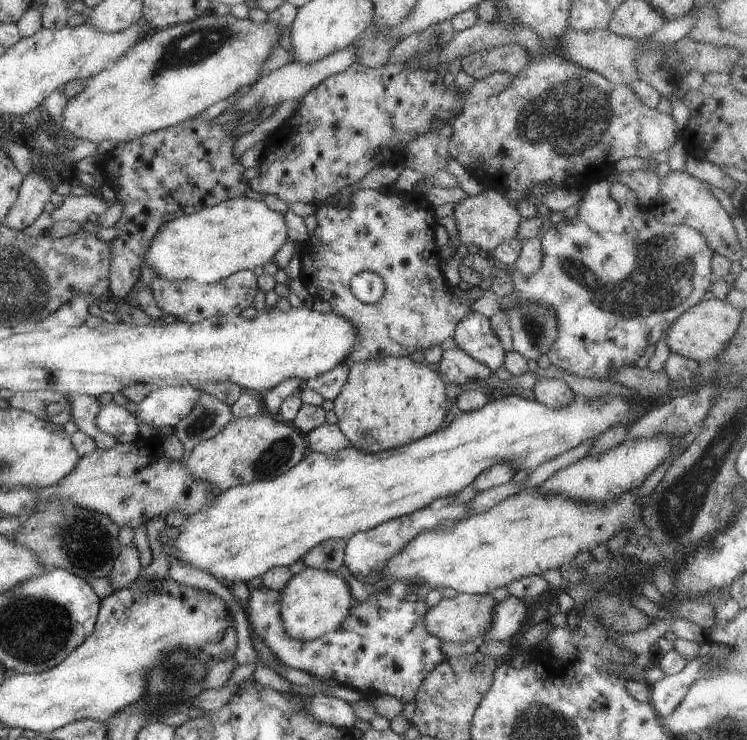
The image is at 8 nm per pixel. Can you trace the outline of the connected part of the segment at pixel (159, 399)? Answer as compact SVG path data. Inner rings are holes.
M188 385L157 387L137 403L134 420L157 430L175 427L194 408L200 394Z

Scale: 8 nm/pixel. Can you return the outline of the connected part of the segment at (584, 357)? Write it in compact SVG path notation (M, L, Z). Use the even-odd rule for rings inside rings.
M606 179L593 181L585 188L585 194L582 200L577 204L577 214L569 220L561 220L555 225L546 225L541 231L540 244L542 247L542 260L538 270L533 273L522 274L515 268L510 269L511 281L513 281L513 290L507 296L498 297L499 309L509 312L512 307L518 305L538 305L545 307L547 312L552 313L555 318L556 338L546 353L549 363L563 370L567 374L574 374L580 378L607 379L609 374L617 368L623 366L632 366L643 355L646 346L654 344L660 340L661 332L667 331L671 326L671 322L677 318L682 312L685 312L690 306L697 304L702 296L709 291L710 281L713 279L710 269L710 258L712 250L705 244L703 235L700 235L695 229L691 229L683 225L661 224L657 220L657 216L650 208L627 208L627 206L619 206L609 196L609 185Z

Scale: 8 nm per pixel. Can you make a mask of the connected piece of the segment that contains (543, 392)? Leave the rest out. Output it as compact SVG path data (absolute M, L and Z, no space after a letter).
M537 377L532 388L536 402L543 404L546 408L560 410L568 406L573 400L573 390L569 389L565 380L546 380Z

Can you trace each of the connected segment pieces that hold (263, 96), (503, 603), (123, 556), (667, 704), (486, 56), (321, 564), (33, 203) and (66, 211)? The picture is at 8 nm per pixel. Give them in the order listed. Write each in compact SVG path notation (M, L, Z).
M354 42L341 51L321 58L321 60L311 65L301 65L295 61L289 62L285 66L281 66L281 68L277 68L277 70L273 70L255 81L249 90L244 90L244 94L233 104L232 108L226 111L231 113L233 113L233 110L242 111L245 116L257 102L260 102L261 108L263 108L269 105L280 104L287 100L299 99L311 88L320 84L327 76L346 70L352 63L354 63Z
M508 595L496 602L491 612L491 623L479 641L502 642L515 637L526 620L528 608L523 600Z
M133 544L122 546L111 571L106 577L112 592L129 587L142 570L135 546Z
M712 656L695 657L687 661L687 664L678 673L665 675L663 678L648 685L649 703L654 708L657 716L665 718L671 714L681 699L685 696L687 689L701 675L701 668L707 664L707 660Z
M516 45L476 51L460 59L461 71L474 80L495 72L515 77L523 68L526 68L529 60L530 57L526 51Z
M326 539L313 546L303 557L305 567L334 573L343 563L346 540Z
M29 172L23 178L19 194L1 224L15 231L21 231L30 225L45 212L44 205L52 193L51 190L49 181L45 181L39 174Z
M90 191L84 196L65 197L59 208L48 210L48 213L52 222L69 220L78 226L91 216L98 217L104 213L109 205L97 192Z

